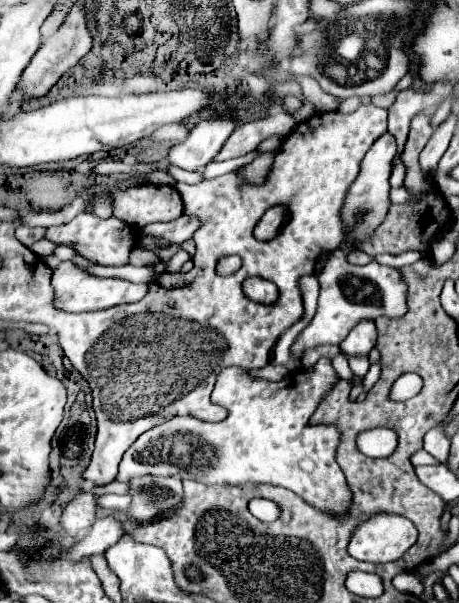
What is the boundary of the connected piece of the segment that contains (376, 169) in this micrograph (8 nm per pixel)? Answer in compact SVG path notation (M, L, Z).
M390 132L382 134L380 140L376 140L370 150L366 152L364 160L362 160L362 168L360 168L360 174L356 178L356 182L350 186L350 192L346 196L346 206L342 210L342 218L346 218L348 222L348 236L346 240L342 242L342 250L350 252L350 244L352 240L366 240L374 228L378 228L382 224L382 220L386 218L386 212L388 212L388 192L390 192L390 184L388 184L388 178L390 178L390 162L396 154L396 142L394 142L394 136Z

